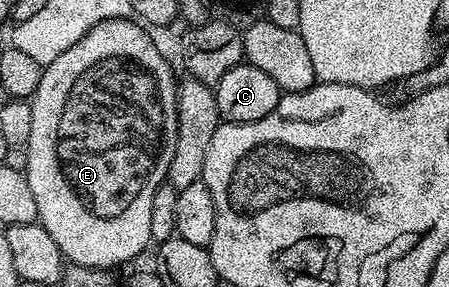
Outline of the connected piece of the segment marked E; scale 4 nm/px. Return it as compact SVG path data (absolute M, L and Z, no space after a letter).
M107 18L99 22L71 50L63 50L55 62L44 65L39 82L39 90L31 97L31 138L28 142L29 157L27 170L24 172L27 182L31 186L31 194L35 194L37 219L55 238L55 246L59 246L61 255L69 264L78 264L88 268L104 268L117 270L120 264L133 260L145 247L150 247L151 241L151 202L155 198L155 190L166 183L171 157L175 155L175 138L177 137L177 86L178 77L173 77L173 68L169 60L157 49L157 44L144 32L136 19L117 20L121 18Z

